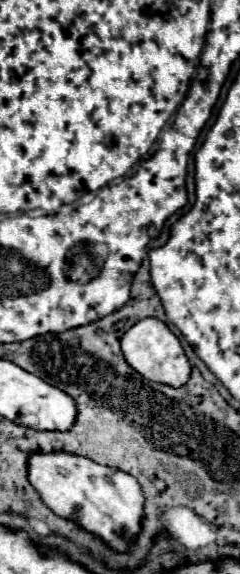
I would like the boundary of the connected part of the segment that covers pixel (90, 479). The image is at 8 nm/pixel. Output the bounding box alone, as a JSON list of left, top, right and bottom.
[27,450,143,550]

